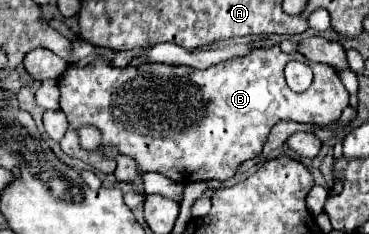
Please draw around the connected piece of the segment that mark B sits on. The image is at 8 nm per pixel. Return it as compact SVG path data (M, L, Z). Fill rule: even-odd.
M280 46L268 50L250 50L246 56L232 58L222 64L214 64L206 70L194 70L190 66L170 66L170 64L130 64L126 68L112 66L110 58L96 56L88 66L70 64L62 76L56 80L60 90L60 110L68 118L66 136L60 140L62 152L78 158L100 172L112 174L116 170L116 160L106 160L102 148L88 152L80 146L78 130L82 126L94 126L102 134L102 146L114 144L120 154L136 160L140 172L158 172L174 182L190 184L190 180L220 180L226 182L234 178L236 170L256 156L260 156L268 132L280 120L292 120L300 124L328 126L336 122L346 108L346 88L340 82L336 70L328 64L310 62L298 52L286 54ZM290 60L308 64L314 70L314 82L306 92L292 92L284 80L284 66Z

